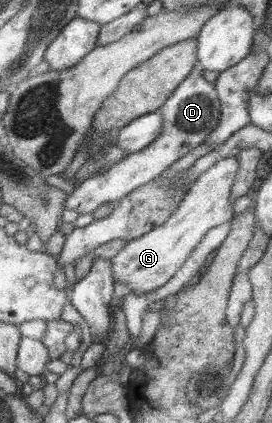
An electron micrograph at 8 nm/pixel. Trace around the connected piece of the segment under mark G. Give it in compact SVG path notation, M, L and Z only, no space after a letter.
M235 157L218 160L190 184L173 212L161 223L161 226L149 230L140 238L127 241L125 246L113 258L110 258L114 283L117 281L125 283L133 294L145 294L165 284L179 268L183 268L190 252L201 242L207 230L229 221L235 215L228 200L229 187L237 174L237 168L239 168L239 160Z

